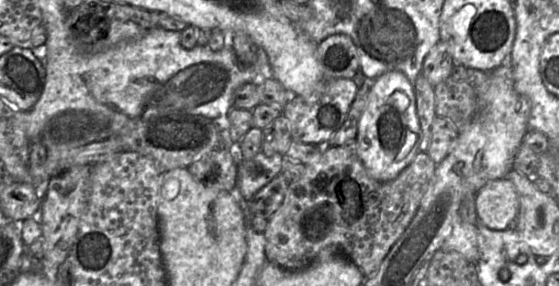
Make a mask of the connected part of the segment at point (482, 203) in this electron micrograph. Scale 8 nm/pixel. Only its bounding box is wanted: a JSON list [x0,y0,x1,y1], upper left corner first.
[476,179,519,229]

